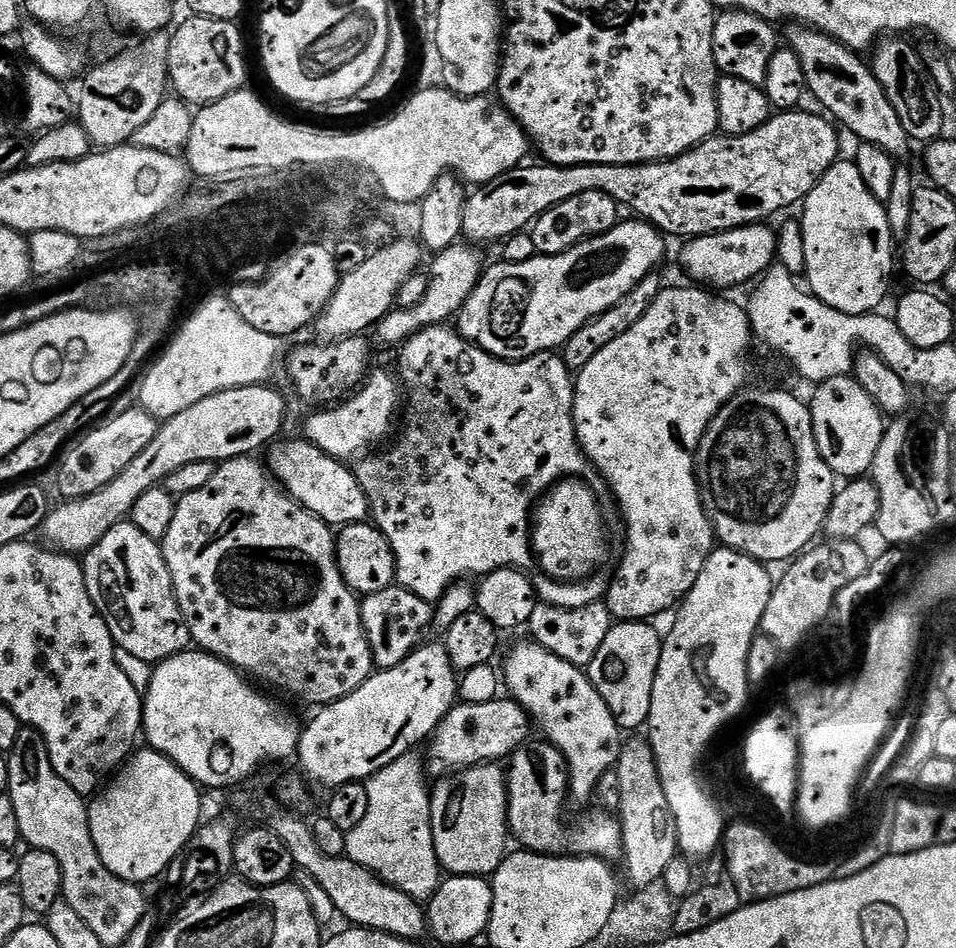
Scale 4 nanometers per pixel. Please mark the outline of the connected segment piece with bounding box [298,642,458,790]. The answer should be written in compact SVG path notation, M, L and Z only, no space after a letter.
M421 643L398 666L381 668L373 671L368 681L349 696L343 696L332 704L325 704L309 724L303 725L298 749L299 771L306 777L309 785L317 784L320 788L333 790L346 783L367 781L368 777L390 766L398 758L409 755L415 744L423 745L444 721L447 714L458 700L458 673L450 662L450 654L443 643Z

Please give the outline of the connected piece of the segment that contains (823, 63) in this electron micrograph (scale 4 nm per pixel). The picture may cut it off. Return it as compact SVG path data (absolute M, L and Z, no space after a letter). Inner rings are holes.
M807 26L789 28L792 29L788 32L787 47L798 54L807 91L825 108L821 109L841 129L849 128L857 136L857 141L877 144L885 148L893 158L900 158L910 145L910 137L904 129L902 118L898 118L898 110L894 110L890 98L886 98L871 67L865 61L863 64L857 53L837 42L833 36Z

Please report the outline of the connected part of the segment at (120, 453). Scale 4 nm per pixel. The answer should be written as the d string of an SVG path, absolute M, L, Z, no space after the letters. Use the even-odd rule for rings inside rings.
M133 406L118 413L113 420L98 425L93 432L85 431L59 457L56 488L61 492L61 497L64 500L81 500L83 496L94 494L102 490L102 486L114 482L114 478L118 478L118 474L122 474L122 470L126 470L126 466L130 466L130 462L134 462L134 458L138 458L138 454L142 454L150 442L154 442L157 427L158 422L150 413L139 406Z

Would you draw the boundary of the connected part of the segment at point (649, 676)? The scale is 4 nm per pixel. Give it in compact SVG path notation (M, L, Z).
M639 620L613 623L609 633L606 634L605 642L602 643L593 660L586 667L590 682L596 687L598 694L602 694L602 702L606 702L606 706L610 706L610 714L614 714L616 724L621 730L628 730L628 728L643 729L648 723L650 698L654 690L654 678L658 670L662 643L661 633L656 633L651 628L652 626L651 623Z

